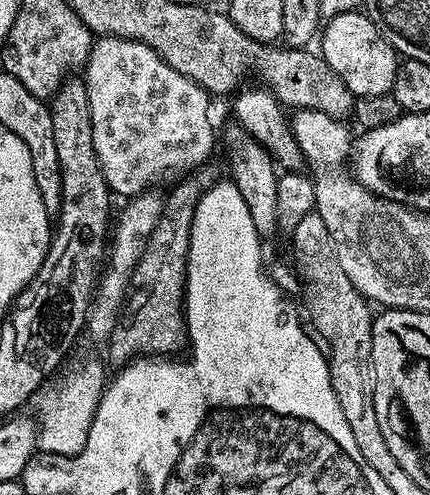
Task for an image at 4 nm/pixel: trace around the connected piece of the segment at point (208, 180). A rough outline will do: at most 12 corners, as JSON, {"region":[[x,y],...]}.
{"region":[[217,170],[183,175],[130,276],[110,360],[187,347],[186,263]]}

